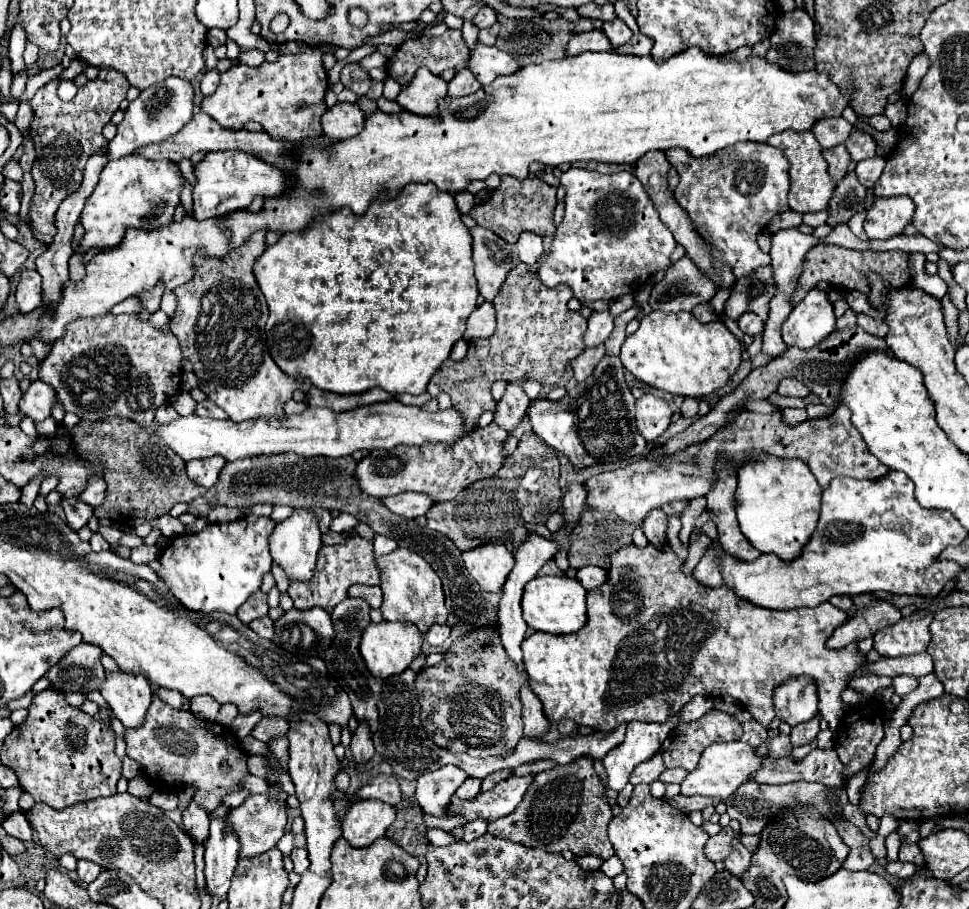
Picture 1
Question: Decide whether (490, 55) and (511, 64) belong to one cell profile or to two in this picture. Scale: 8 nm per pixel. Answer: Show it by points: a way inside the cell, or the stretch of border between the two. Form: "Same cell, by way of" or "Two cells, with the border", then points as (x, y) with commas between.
Same cell, by way of (498, 64)

